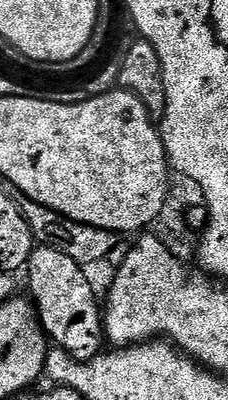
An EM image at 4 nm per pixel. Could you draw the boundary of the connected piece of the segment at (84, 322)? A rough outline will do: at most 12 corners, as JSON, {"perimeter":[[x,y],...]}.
{"perimeter":[[34,249],[28,296],[47,337],[88,363],[106,344],[87,269]]}

